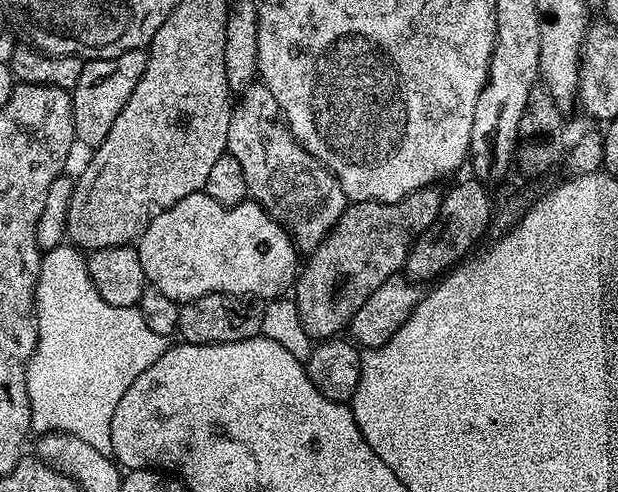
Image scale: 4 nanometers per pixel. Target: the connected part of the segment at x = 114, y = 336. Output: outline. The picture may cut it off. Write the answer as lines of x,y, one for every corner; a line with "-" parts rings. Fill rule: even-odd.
62,244
42,253
35,305
37,347
27,368
32,433
37,436
54,432
70,434
83,440
83,444
91,444
91,448
100,454
108,455
111,451
111,416
119,400
123,400
123,392
127,392
127,388
135,384
135,379
169,350
170,339
154,332
147,320
143,320
137,306
119,308
107,304
91,280
86,255
72,244

